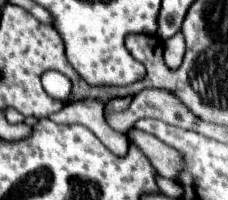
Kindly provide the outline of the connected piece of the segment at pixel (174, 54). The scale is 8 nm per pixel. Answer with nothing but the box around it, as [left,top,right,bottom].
[164,32,184,70]

